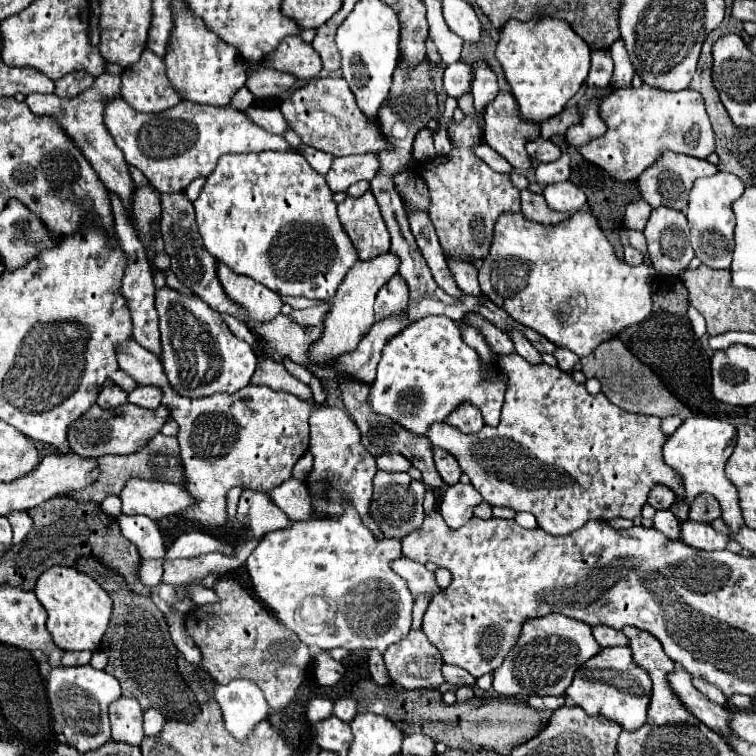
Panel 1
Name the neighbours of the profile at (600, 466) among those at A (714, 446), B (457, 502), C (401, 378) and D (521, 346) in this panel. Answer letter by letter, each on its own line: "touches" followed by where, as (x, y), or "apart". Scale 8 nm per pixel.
A: touches (672, 468)
B: touches (477, 490)
C: touches (503, 397)
D: touches (526, 360)

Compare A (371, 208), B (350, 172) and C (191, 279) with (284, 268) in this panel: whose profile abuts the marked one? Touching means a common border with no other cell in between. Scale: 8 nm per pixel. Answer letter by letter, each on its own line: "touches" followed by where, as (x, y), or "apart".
A: touches (345, 232)
B: touches (328, 185)
C: touches (200, 235)

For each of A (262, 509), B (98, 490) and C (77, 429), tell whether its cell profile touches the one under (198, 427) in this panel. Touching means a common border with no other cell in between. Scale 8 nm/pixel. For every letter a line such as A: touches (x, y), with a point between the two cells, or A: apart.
A: touches (255, 490)
B: touches (181, 460)
C: touches (167, 407)

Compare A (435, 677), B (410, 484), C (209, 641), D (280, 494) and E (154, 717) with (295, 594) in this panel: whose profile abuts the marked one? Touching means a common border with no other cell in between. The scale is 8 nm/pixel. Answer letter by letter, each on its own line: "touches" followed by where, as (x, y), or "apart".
A: touches (397, 642)
B: touches (392, 538)
C: touches (280, 621)
D: touches (304, 521)
E: apart

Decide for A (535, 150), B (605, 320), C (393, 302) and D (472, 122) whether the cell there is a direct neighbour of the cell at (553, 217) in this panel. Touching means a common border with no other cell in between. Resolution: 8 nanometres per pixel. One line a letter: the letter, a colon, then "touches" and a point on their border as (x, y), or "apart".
A: apart
B: touches (541, 222)
C: apart
D: touches (520, 201)

